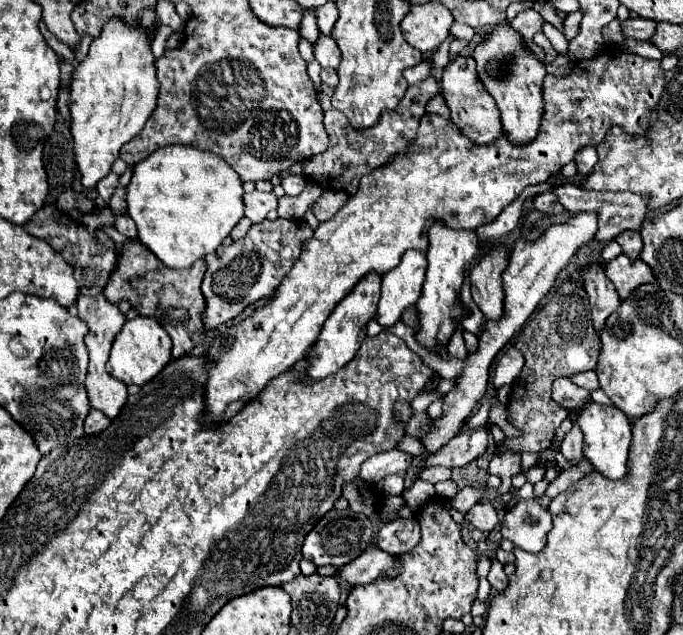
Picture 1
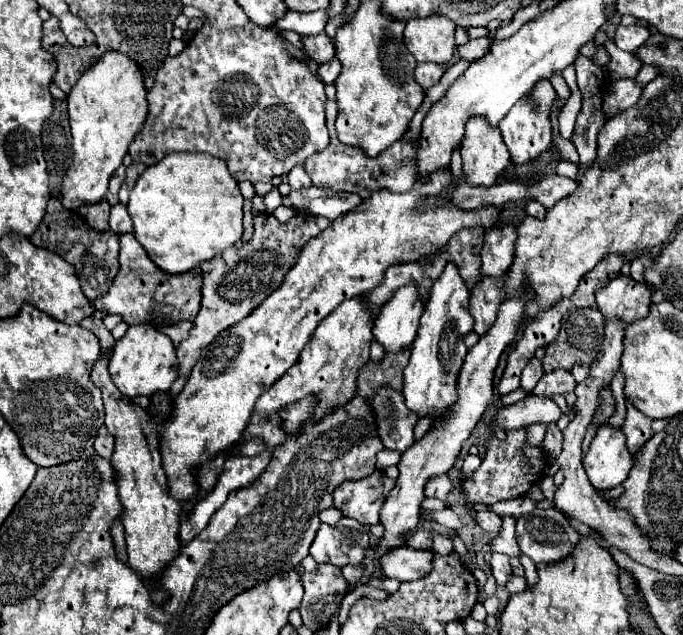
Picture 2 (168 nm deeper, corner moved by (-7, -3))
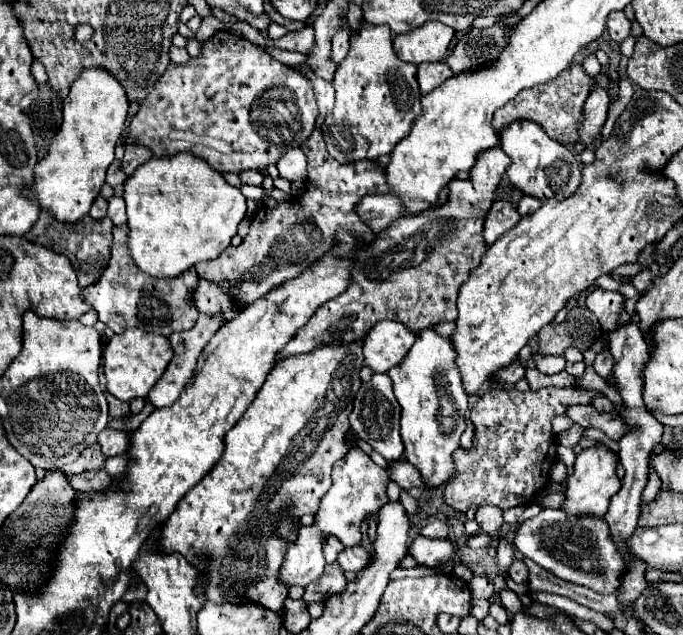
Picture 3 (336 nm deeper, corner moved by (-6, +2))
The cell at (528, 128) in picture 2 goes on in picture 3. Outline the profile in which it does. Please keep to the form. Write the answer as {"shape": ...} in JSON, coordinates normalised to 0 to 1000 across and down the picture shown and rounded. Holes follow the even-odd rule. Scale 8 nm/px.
{"shape":[[[755,191],[747,194],[732,216],[735,238],[750,250],[750,260],[741,266],[741,279],[750,294],[767,307],[796,313],[829,313],[843,304],[849,291],[849,247],[832,231],[808,222],[788,194]]]}

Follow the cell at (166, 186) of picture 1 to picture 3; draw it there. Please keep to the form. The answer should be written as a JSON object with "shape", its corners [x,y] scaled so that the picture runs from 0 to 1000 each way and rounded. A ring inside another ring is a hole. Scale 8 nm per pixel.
{"shape":[[[261,241],[252,247],[223,247],[211,260],[205,260],[182,288],[182,317],[190,361],[187,392],[196,414],[205,420],[205,427],[240,439],[258,436],[293,411],[316,408],[331,392],[331,386],[337,386],[337,376],[346,370],[348,351],[360,339],[360,310],[351,304],[351,298],[334,291],[328,279],[305,257],[296,257],[296,250],[275,241]]]}

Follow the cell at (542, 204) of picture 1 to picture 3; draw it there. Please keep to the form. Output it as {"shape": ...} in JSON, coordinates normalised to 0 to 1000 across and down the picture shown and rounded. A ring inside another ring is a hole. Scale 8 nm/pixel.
{"shape":[[[764,310],[761,320],[758,320],[758,332],[761,332],[764,342],[770,342],[770,339],[782,335],[791,323],[794,323],[794,320],[791,320],[788,313],[782,313],[782,310]]]}

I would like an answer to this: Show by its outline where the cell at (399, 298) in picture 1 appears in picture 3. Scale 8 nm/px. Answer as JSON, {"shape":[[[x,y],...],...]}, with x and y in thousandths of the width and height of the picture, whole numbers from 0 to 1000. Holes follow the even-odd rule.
{"shape":[[[556,506],[553,512],[548,512],[539,521],[539,528],[533,534],[533,543],[530,543],[533,575],[542,578],[545,587],[565,587],[565,584],[571,584],[574,578],[580,578],[594,562],[594,556],[603,546],[606,534],[609,534],[606,524],[594,512],[589,512],[583,506]]]}

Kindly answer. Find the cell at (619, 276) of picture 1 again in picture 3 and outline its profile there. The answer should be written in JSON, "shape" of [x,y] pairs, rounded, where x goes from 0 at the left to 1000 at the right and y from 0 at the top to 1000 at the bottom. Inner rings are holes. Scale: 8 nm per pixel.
{"shape":[[[876,452],[861,461],[858,483],[878,506],[881,518],[899,518],[905,512],[905,502],[917,502],[917,493],[911,490],[911,474],[914,465]]]}

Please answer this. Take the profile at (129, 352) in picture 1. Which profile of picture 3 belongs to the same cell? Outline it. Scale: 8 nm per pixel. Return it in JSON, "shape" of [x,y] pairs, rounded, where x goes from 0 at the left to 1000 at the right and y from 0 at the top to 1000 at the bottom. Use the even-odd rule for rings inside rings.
{"shape":[[[184,518],[176,528],[164,528],[152,550],[152,594],[158,619],[176,631],[190,631],[196,625],[214,628],[220,613],[243,584],[249,565],[252,546],[237,528],[220,528],[205,518]]]}

